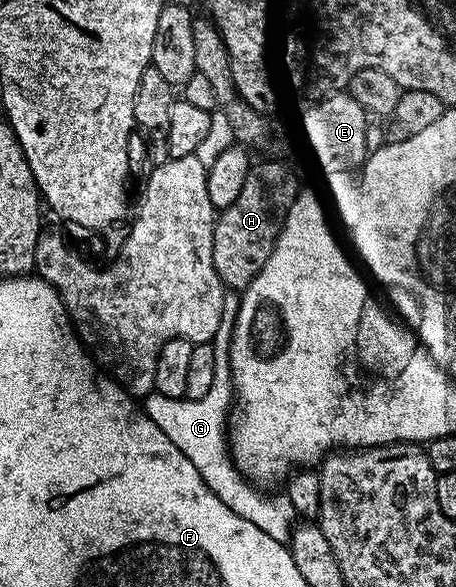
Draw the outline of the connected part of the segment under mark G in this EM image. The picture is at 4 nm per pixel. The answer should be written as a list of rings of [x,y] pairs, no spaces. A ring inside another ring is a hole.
[[[226,291],[223,300],[223,313],[219,318],[219,327],[213,337],[214,350],[214,383],[211,384],[207,396],[202,398],[172,398],[156,392],[146,394],[143,399],[143,409],[157,427],[165,433],[167,440],[199,468],[199,476],[243,520],[251,520],[255,528],[260,528],[271,536],[271,540],[279,540],[288,543],[291,533],[291,510],[284,501],[276,502],[265,494],[260,494],[258,487],[250,482],[248,477],[242,475],[233,462],[233,456],[229,453],[227,445],[227,419],[231,413],[231,407],[235,402],[233,393],[233,377],[230,372],[230,342],[233,335],[233,322],[237,318],[240,306],[240,295],[236,291]]]

